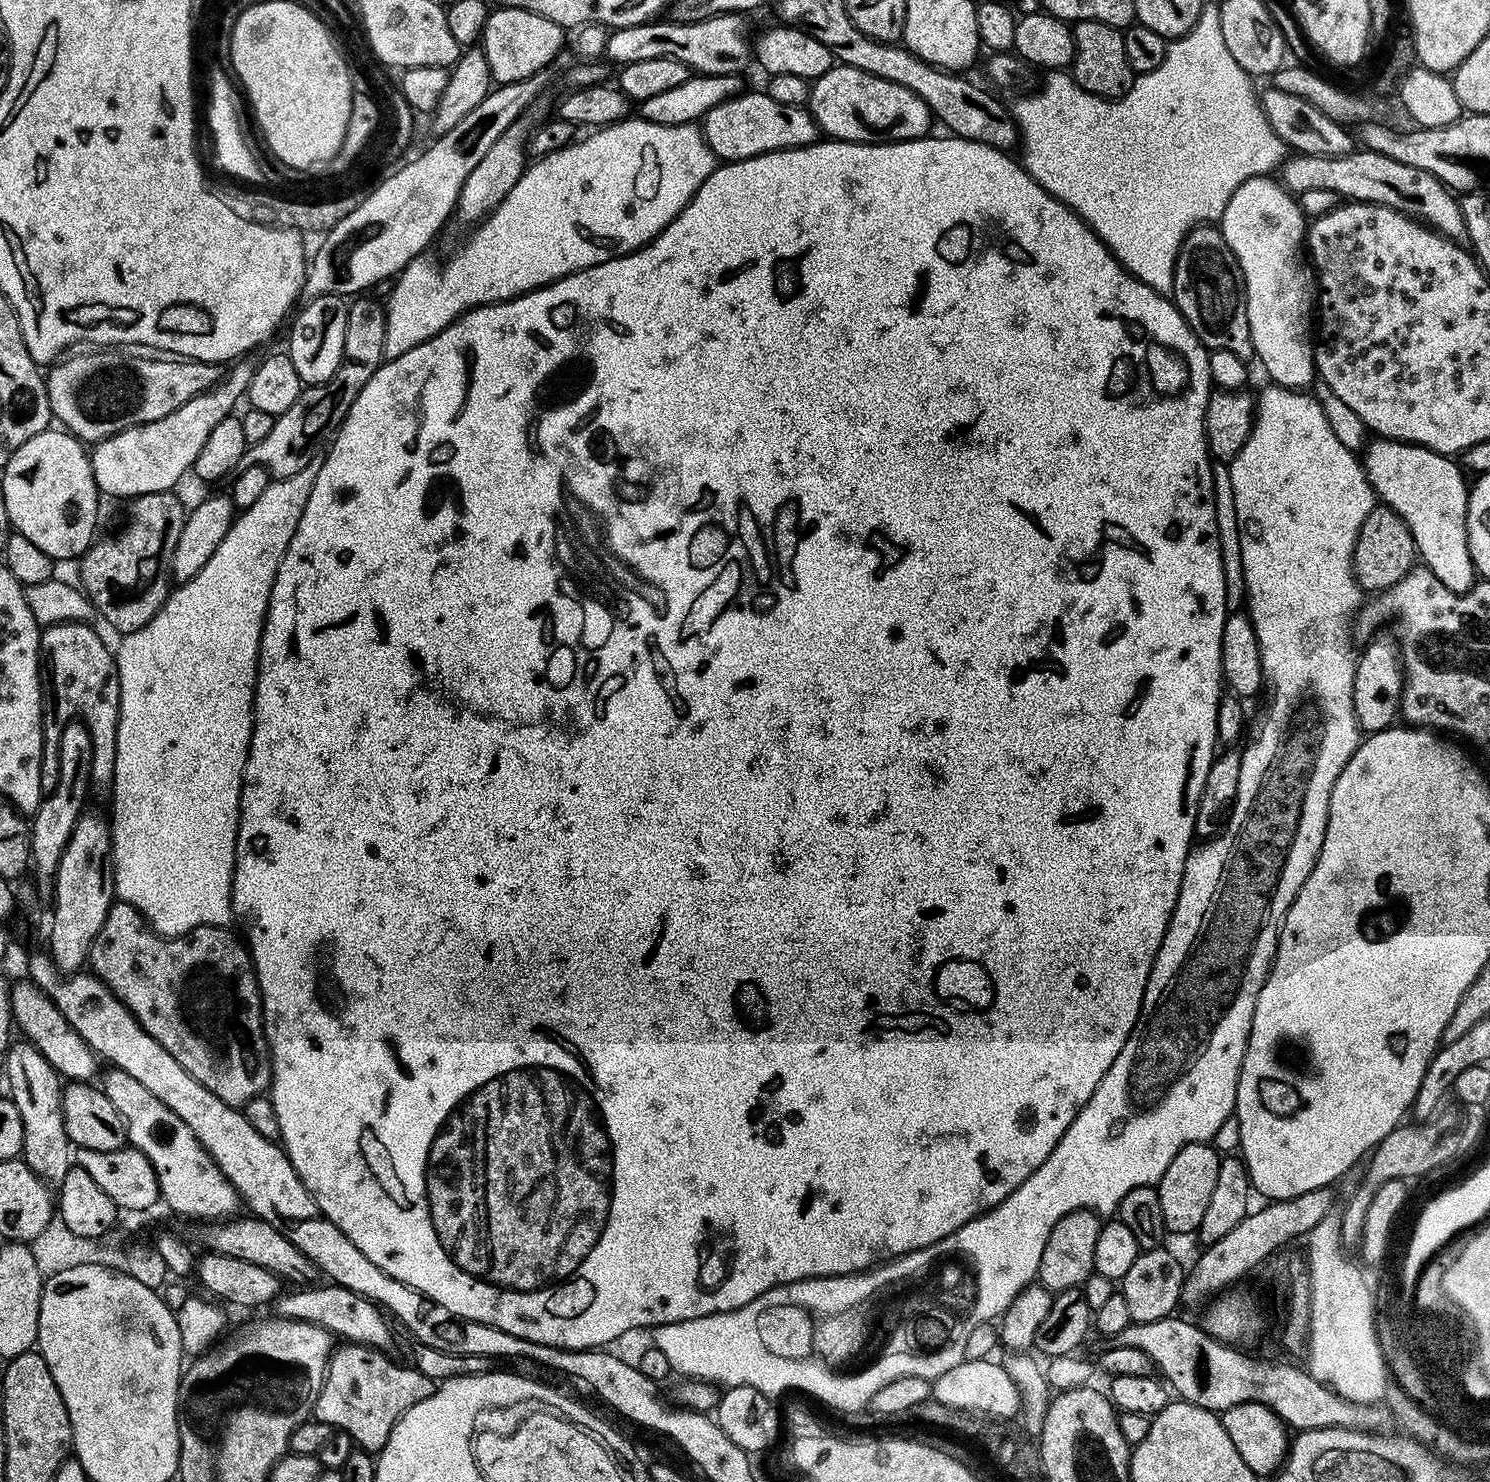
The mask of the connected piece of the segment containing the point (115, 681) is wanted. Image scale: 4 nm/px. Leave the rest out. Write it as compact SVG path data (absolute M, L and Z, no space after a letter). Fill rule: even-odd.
M88 622L52 624L40 633L40 662L42 687L44 689L44 749L42 750L42 786L51 790L56 786L58 770L58 746L60 732L65 724L79 718L90 730L92 739L91 779L104 786L111 785L114 778L114 758L118 746L118 722L120 721L120 679L113 649L104 645L104 640Z

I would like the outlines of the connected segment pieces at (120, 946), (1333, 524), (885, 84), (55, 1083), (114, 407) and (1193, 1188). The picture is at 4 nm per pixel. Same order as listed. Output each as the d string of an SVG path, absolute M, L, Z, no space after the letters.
M117 899L113 903L112 909L106 914L106 922L102 926L102 930L98 930L98 934L94 938L88 960L90 961L91 975L103 980L104 985L130 1009L133 1018L163 1048L170 1050L170 1054L174 1054L178 1066L182 1066L182 1070L186 1070L186 1074L198 1078L198 1082L202 1082L202 1086L206 1086L206 1090L210 1090L210 1094L218 1094L218 1098L222 1098L222 1102L226 1102L232 1108L240 1108L250 1098L263 1096L269 1091L272 1082L272 1058L268 1050L268 1040L264 1037L264 1017L260 1002L260 983L256 980L256 970L252 963L252 954L248 951L247 943L241 937L239 940L234 933L228 931L232 930L229 930L227 927L215 928L214 926L202 926L201 928L195 928L187 936L173 936L165 939L165 937L146 927L145 918L137 908L130 906L125 900Z
M1268 386L1261 396L1255 397L1252 433L1250 438L1246 438L1246 446L1238 450L1238 458L1227 465L1226 472L1228 484L1232 487L1232 508L1236 511L1236 532L1240 535L1240 568L1244 571L1244 588L1248 591L1246 611L1256 631L1261 657L1338 655L1344 623L1347 620L1349 623L1350 617L1362 604L1362 589L1352 575L1352 551L1356 545L1358 530L1362 530L1362 522L1366 522L1370 510L1378 504L1378 497L1372 491L1372 483L1368 481L1367 471L1357 453L1338 442L1338 437L1334 435L1334 430L1330 430L1330 422L1315 395L1304 390Z
M834 64L809 87L806 105L817 127L831 139L850 141L852 143L892 143L894 141L918 140L930 131L934 117L929 108L912 90L900 83L892 83L877 75L867 74L857 67Z
M20 1038L9 1047L8 1061L6 1062L6 1079L12 1087L10 1098L14 1106L18 1106L18 1115L22 1117L22 1159L38 1178L49 1186L59 1186L62 1178L74 1166L74 1145L66 1134L66 1124L62 1118L62 1091L61 1077L52 1069L50 1062L33 1046L31 1040Z
M116 346L76 350L47 369L46 383L52 415L57 421L60 419L64 423L61 425L77 440L95 446L115 432L146 422L158 422L158 418L174 414L178 406L186 406L190 398L209 392L222 379L222 368L218 364L161 358L156 354L131 356L128 352L131 351Z
M1211 1143L1187 1144L1174 1154L1174 1162L1166 1166L1166 1174L1162 1174L1160 1183L1155 1185L1158 1202L1162 1202L1162 1222L1169 1233L1177 1232L1184 1236L1187 1232L1195 1233L1202 1218L1205 1217L1206 1206L1217 1185L1221 1153L1212 1149Z

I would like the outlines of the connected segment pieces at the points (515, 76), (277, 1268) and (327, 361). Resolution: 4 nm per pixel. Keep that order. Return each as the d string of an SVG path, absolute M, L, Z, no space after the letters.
M497 8L497 12L496 9L489 11L482 37L486 62L497 85L530 78L530 74L542 70L558 53L565 51L565 29L550 22L550 18L542 18L525 8Z
M251 1214L237 1215L235 1218L224 1218L219 1222L204 1222L199 1225L201 1249L218 1254L226 1254L230 1258L238 1258L242 1262L250 1262L254 1266L262 1266L262 1270L270 1270L279 1276L281 1281L292 1283L292 1286L308 1286L318 1276L318 1269L303 1251L299 1243L288 1236L283 1236L277 1225L260 1220Z
M319 296L307 301L300 313L295 313L291 321L292 333L288 336L286 355L294 362L294 370L298 370L301 385L325 384L338 370L338 366L346 359L344 355L344 339L346 338L346 318L348 304L339 296Z

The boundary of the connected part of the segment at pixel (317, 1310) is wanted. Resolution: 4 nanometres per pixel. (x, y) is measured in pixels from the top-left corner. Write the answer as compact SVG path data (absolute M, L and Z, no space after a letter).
M329 1283L328 1288L316 1287L308 1286L303 1290L292 1290L289 1296L281 1295L275 1301L274 1308L280 1311L277 1313L281 1317L317 1324L341 1341L388 1350L392 1344L392 1332L384 1321L385 1313L375 1303L335 1283Z

